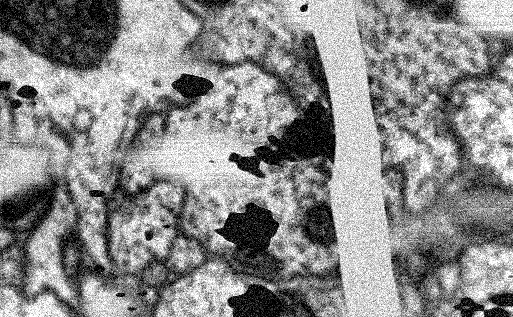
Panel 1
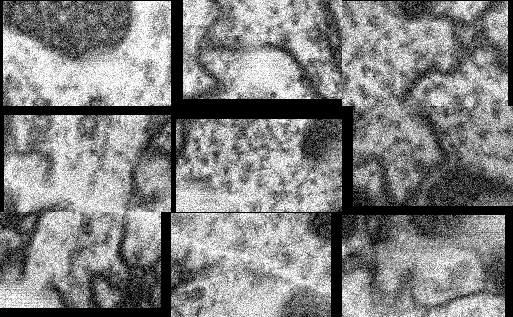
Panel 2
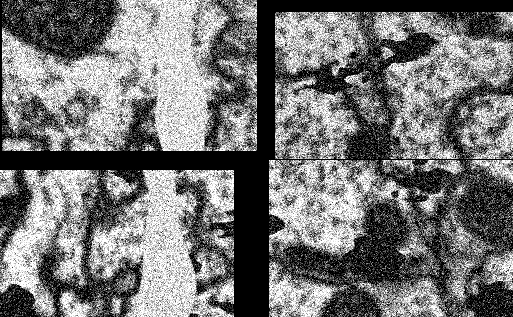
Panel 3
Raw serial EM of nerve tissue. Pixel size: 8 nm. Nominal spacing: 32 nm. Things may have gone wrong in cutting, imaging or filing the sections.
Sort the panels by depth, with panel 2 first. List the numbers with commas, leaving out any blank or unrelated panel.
2, 3, 1

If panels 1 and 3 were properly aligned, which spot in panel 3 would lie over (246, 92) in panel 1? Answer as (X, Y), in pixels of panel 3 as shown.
(316, 104)

